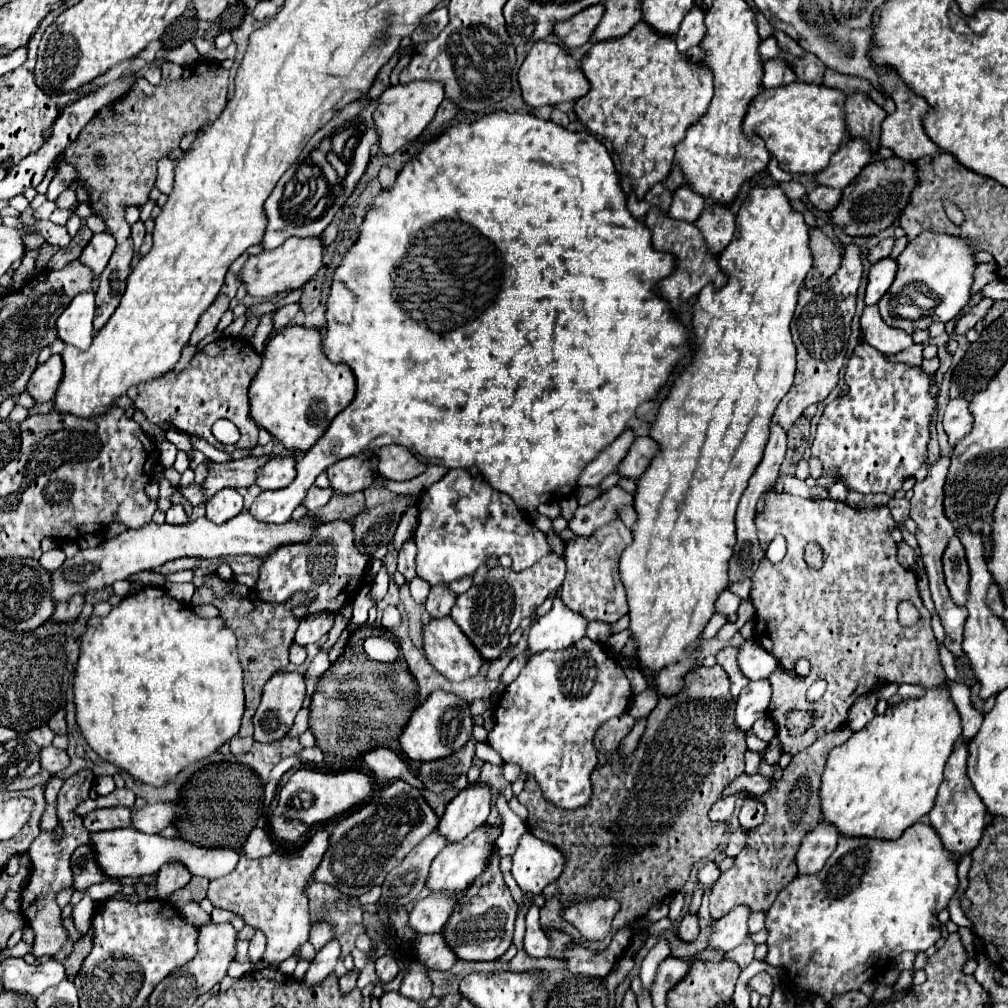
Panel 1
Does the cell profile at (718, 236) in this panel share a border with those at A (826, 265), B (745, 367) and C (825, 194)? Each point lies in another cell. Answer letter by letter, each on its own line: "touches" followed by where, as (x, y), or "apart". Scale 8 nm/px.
A: apart
B: touches (733, 233)
C: apart

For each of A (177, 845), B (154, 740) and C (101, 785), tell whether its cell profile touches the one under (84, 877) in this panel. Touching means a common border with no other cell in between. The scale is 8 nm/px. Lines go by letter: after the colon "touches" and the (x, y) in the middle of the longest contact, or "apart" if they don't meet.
A: touches (96, 860)
B: apart
C: apart

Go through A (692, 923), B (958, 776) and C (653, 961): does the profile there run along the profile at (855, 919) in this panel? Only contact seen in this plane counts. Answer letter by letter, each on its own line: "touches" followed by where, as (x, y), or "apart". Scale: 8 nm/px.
A: apart
B: touches (943, 843)
C: apart

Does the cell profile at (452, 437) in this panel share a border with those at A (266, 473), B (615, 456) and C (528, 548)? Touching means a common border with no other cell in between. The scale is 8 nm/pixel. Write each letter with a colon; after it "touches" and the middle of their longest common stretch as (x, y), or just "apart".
A: touches (288, 484)
B: touches (596, 456)
C: touches (505, 494)

